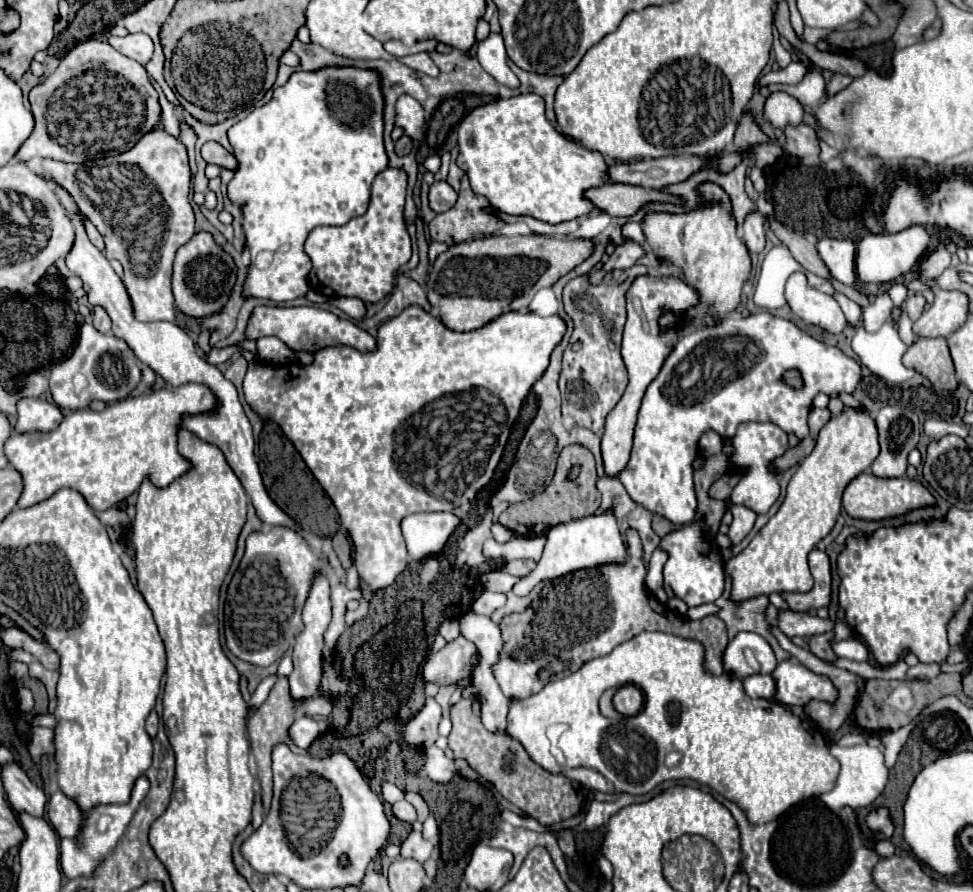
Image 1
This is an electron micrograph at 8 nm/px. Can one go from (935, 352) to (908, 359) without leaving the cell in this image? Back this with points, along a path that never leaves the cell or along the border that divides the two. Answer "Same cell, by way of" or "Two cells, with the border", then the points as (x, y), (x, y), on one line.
Same cell, by way of (929, 360)

